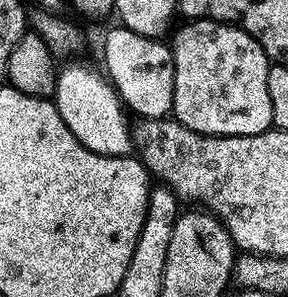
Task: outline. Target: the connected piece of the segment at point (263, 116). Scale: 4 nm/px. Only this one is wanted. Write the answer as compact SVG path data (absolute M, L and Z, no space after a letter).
M189 20L170 40L174 62L171 115L204 136L249 136L272 128L270 94L266 91L269 58L264 47L235 24Z

